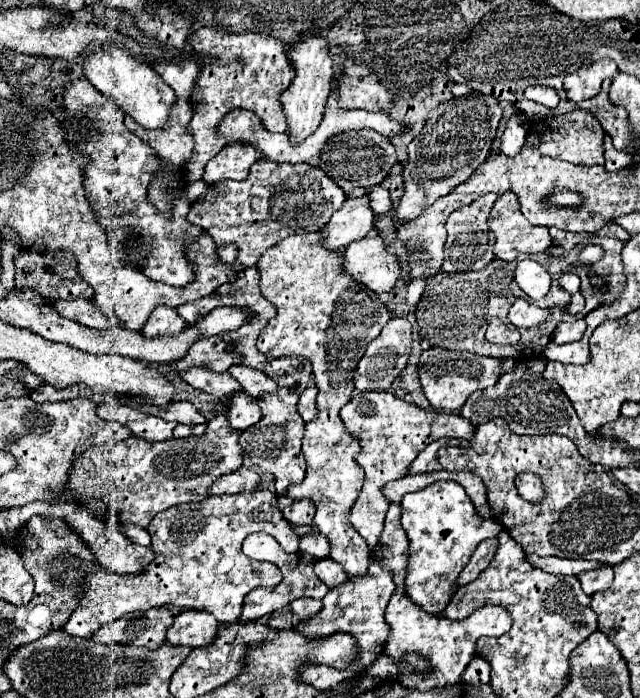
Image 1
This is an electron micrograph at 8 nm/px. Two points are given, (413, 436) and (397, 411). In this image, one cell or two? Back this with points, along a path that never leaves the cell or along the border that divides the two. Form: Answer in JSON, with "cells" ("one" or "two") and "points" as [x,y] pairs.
{"cells":"one","points":[[406,430]]}

